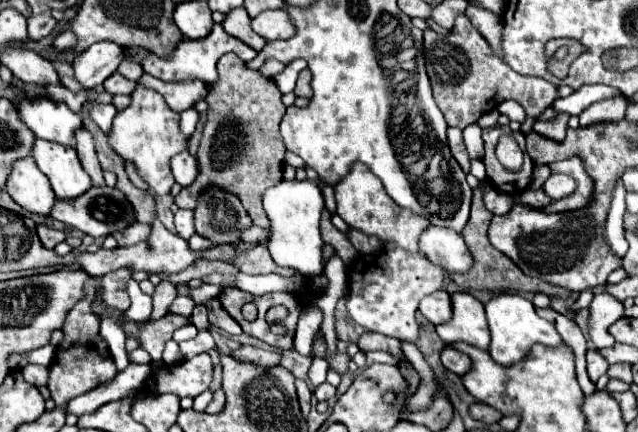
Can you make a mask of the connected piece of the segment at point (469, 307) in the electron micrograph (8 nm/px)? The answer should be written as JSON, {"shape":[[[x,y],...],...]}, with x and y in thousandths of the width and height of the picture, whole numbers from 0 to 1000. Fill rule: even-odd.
{"shape":[[[708,678],[712,729],[702,748],[683,757],[683,771],[696,794],[727,789],[749,808],[768,803],[768,766],[759,729],[759,706],[737,678]]]}

